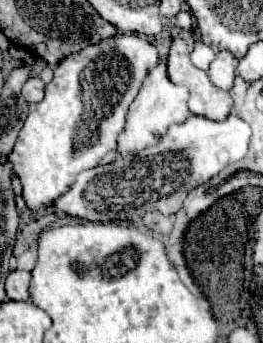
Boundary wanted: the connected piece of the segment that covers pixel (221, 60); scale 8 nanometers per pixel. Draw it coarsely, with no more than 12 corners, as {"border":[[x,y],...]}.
{"border":[[220,50],[208,76],[220,90],[234,86],[238,60]]}

